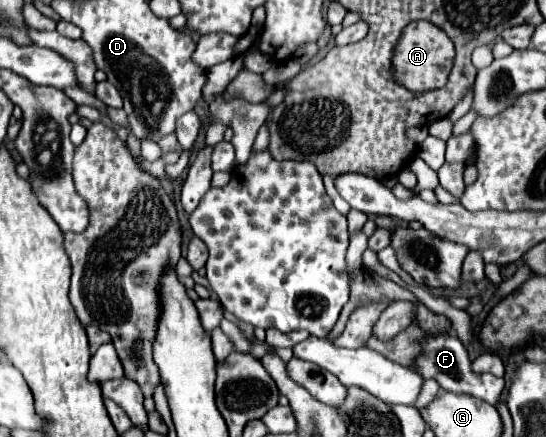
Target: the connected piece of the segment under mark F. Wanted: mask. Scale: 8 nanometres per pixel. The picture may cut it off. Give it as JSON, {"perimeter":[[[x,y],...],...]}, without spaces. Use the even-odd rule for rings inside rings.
{"perimeter":[[[449,335],[449,337],[435,337],[435,339],[427,339],[423,341],[423,353],[421,357],[417,359],[417,371],[421,373],[421,377],[425,379],[435,379],[439,381],[439,385],[445,389],[445,391],[451,391],[451,393],[465,393],[465,395],[471,395],[471,397],[477,397],[477,399],[483,399],[487,401],[489,405],[497,405],[503,389],[505,389],[505,379],[499,379],[495,375],[477,375],[471,371],[471,361],[469,361],[469,355],[467,355],[467,349],[463,347],[463,343],[455,337],[455,335]]]}

